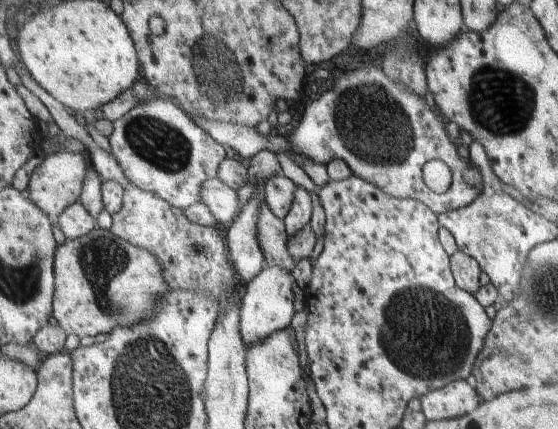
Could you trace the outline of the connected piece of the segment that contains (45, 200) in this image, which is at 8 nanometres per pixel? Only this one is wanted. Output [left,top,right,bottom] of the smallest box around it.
[27,152,90,224]

